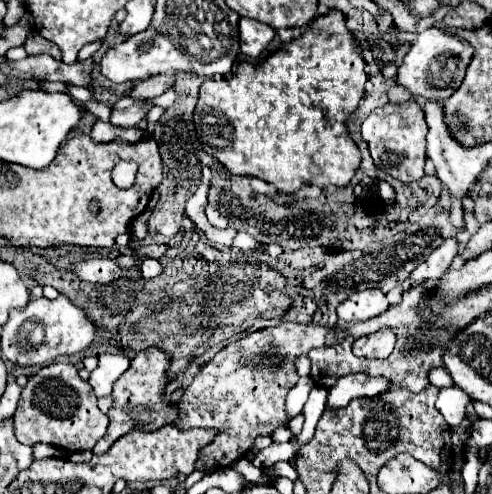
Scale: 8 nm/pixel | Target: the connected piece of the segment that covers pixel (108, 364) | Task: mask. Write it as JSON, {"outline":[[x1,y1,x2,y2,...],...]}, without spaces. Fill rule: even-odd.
{"outline":[[102,354,96,370,92,370,90,384,96,396,108,396,114,382,128,370,130,360,122,354]]}

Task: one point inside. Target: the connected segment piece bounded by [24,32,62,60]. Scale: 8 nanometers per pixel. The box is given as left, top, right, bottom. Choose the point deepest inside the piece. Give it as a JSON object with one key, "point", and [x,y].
{"point":[35,44]}

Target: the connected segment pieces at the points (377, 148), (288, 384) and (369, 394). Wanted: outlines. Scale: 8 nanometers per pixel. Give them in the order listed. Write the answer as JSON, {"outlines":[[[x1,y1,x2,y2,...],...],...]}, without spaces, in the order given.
{"outlines":[[[408,100,404,104,386,104,376,108,364,122,362,122,362,138,368,144,372,160,376,168,384,170,396,180,402,182,416,182,424,176,424,162,426,162,426,134,428,124,424,120,422,108]],[[282,322,276,328,258,330,222,348,200,374,196,374,194,382,184,388,178,404,178,428,218,428,214,442,200,452,198,464,210,470,228,468,246,454,256,436,272,434,286,420,284,398,300,378,294,368,296,356,324,344,336,344,342,336,346,336,344,330,336,328]],[[348,374,338,378,338,382,332,386,332,390,328,388,328,402,326,408,328,410,336,410,336,408,344,408,346,404,350,404,356,398,376,398,378,394,388,390,388,380,384,378,372,378,366,374]]]}

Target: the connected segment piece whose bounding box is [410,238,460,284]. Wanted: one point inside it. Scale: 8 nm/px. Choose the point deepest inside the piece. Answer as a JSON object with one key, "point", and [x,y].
{"point":[439,261]}

